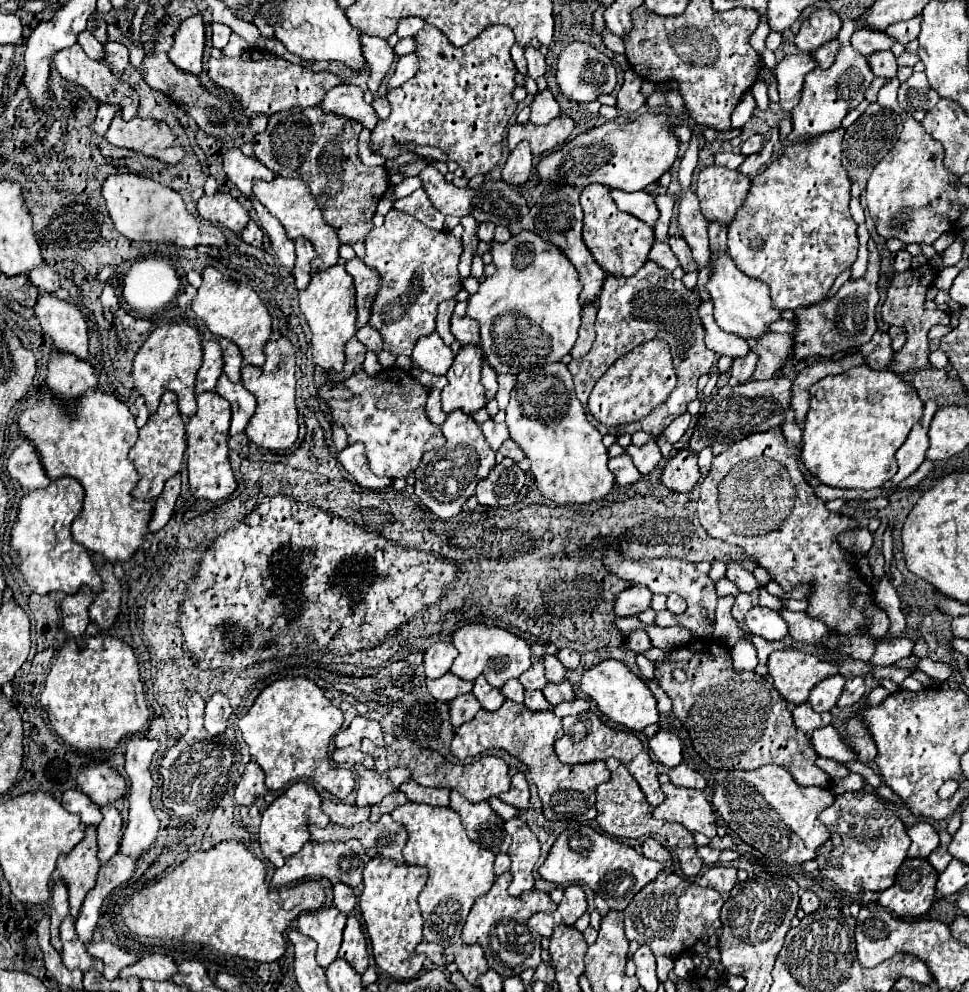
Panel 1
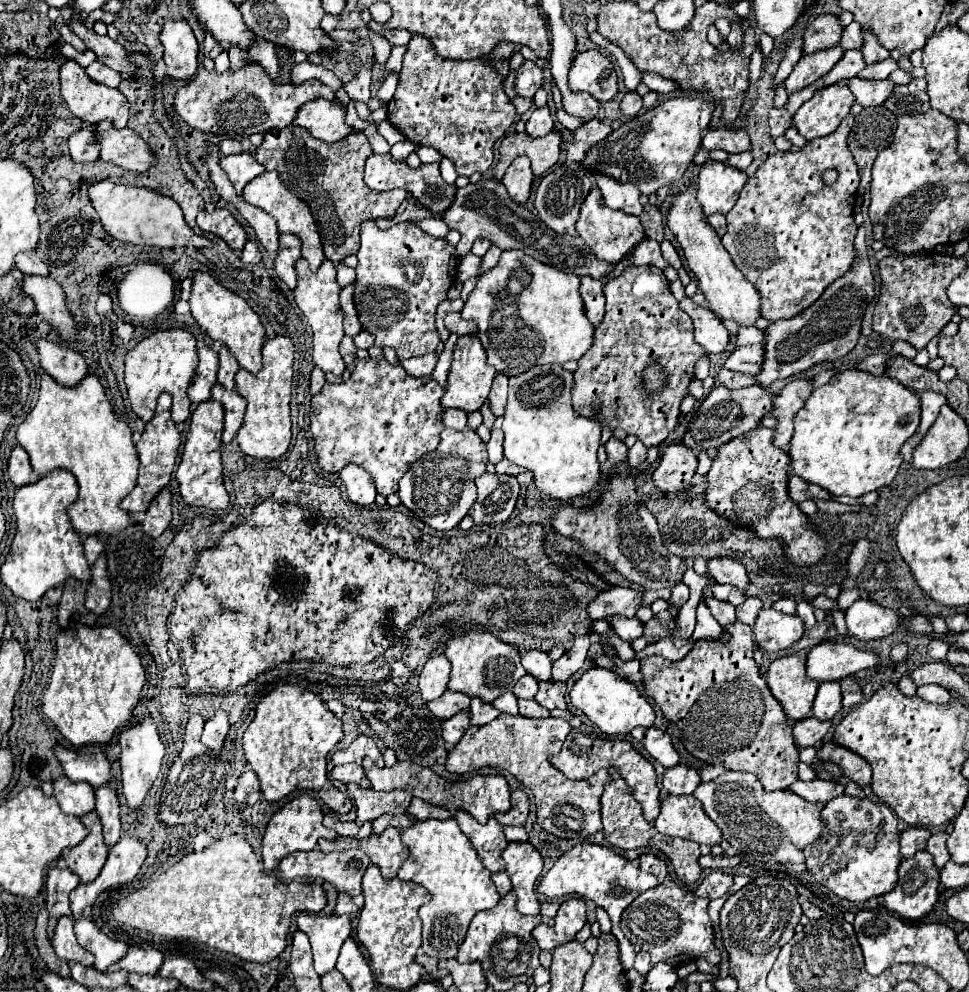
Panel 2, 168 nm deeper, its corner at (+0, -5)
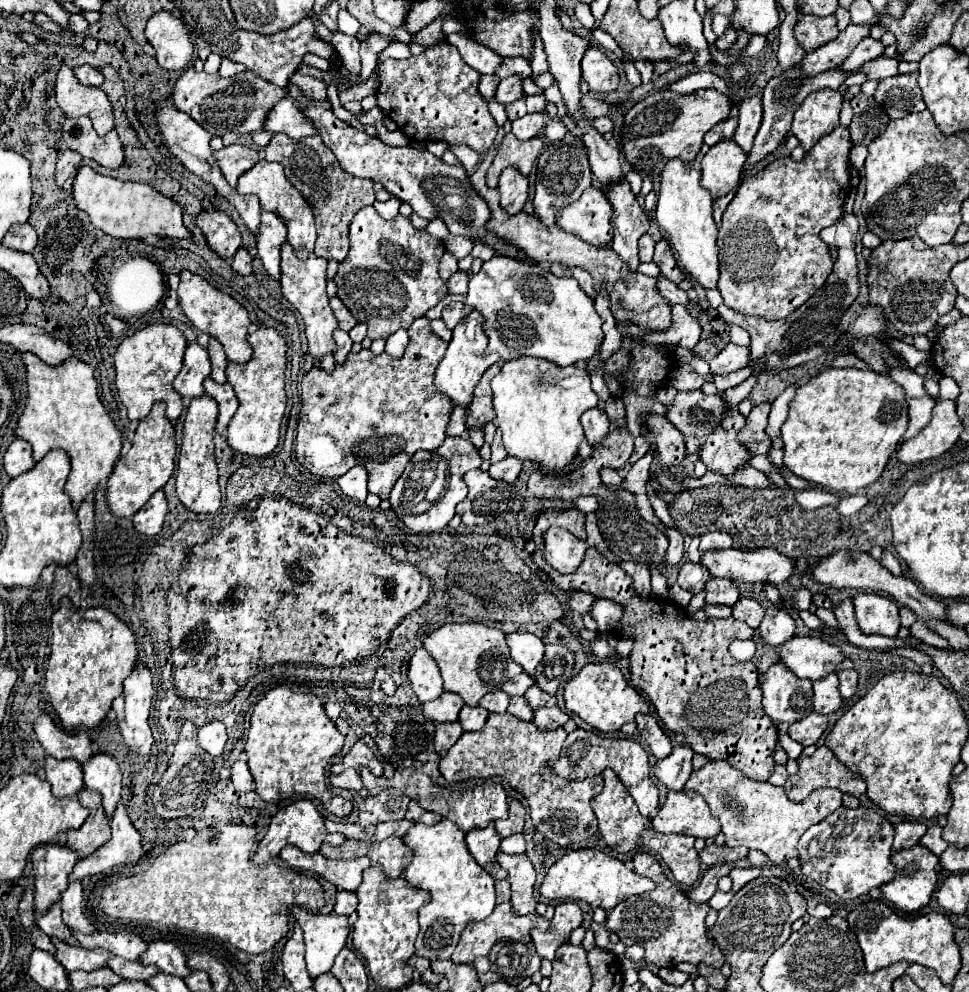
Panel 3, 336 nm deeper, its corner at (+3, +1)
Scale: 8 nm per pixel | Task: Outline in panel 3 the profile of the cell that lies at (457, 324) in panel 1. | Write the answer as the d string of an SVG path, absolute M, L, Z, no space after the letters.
M452 302L452 304L448 304L448 306L444 308L442 320L444 320L446 328L452 330L452 328L454 328L462 318L466 318L470 312L472 312L470 306L466 306L466 304L462 304L462 302Z

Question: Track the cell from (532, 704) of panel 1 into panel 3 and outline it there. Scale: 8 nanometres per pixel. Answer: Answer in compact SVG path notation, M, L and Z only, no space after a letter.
M514 696L514 698L510 698L508 714L516 716L518 720L526 720L526 722L530 722L530 720L532 720L532 716L534 716L534 710L528 706L528 702L526 702L524 698Z

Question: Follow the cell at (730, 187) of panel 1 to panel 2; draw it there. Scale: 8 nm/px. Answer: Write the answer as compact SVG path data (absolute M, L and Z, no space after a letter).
M705 162L697 182L697 202L701 204L705 216L727 214L737 202L745 182L745 172L725 166L723 162Z

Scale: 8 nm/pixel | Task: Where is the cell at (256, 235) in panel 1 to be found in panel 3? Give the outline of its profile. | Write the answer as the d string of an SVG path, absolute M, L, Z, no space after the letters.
M240 248L232 258L232 270L240 276L248 276L252 272L252 256L244 248Z

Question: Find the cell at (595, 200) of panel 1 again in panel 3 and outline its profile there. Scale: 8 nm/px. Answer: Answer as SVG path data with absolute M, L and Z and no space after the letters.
M590 186L576 202L556 212L556 226L600 248L612 242L610 214L612 206L606 196L600 192L600 188Z

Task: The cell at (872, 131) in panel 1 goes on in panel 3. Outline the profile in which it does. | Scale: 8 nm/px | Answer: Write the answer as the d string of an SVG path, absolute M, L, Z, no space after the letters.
M858 92L850 100L850 106L854 108L854 118L852 124L848 126L852 142L868 146L876 136L880 136L886 130L886 124L890 120L884 108L874 98L864 96L862 92Z

